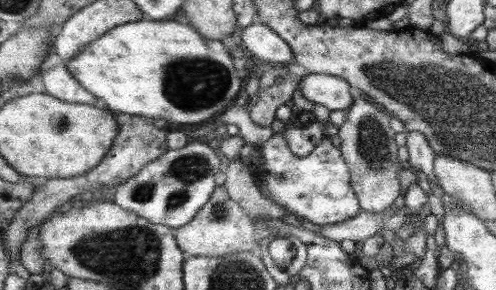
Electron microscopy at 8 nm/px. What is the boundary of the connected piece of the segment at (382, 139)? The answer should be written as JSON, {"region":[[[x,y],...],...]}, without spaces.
{"region":[[[355,98],[338,129],[339,151],[350,170],[350,185],[360,208],[369,213],[387,210],[399,198],[399,170],[405,165],[397,157],[396,133],[389,127],[391,115],[368,98]]]}

